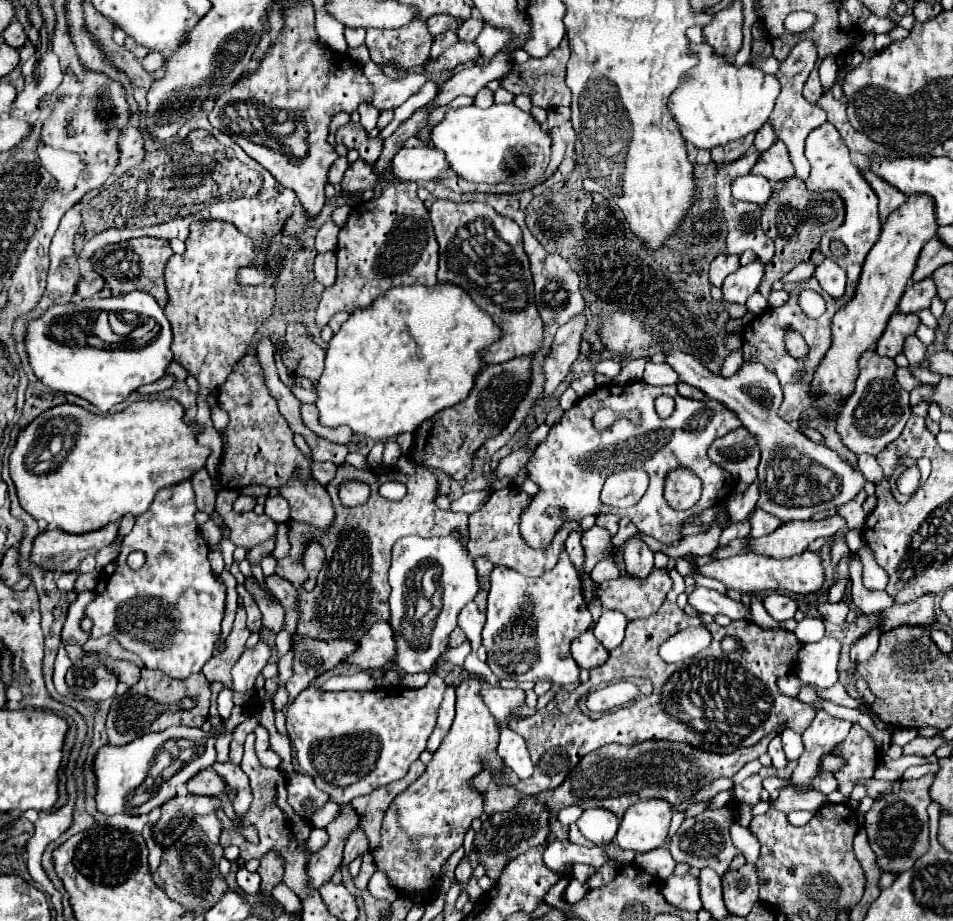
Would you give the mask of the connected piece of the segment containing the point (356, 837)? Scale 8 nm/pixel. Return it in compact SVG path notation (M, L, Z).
M360 815L360 823L354 829L354 833L350 833L350 837L346 839L346 847L344 847L344 865L350 865L358 855L368 851L368 837L362 829L362 815Z

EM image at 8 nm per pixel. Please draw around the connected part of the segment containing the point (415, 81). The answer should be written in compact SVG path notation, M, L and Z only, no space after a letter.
M373 61L364 65L364 75L374 89L374 103L372 105L376 109L396 109L410 95L418 93L420 87L426 83L424 73L416 73L416 71L410 71L408 77L402 81L392 81L380 71L379 65Z

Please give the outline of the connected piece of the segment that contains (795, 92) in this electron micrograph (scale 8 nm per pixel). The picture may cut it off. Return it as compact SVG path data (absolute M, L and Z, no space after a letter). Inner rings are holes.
M800 41L800 43L790 51L788 59L782 61L782 65L780 65L778 73L776 73L778 81L782 83L782 93L778 95L776 105L774 105L774 111L772 111L772 115L770 115L770 121L772 121L774 129L776 129L776 137L786 143L786 147L788 147L788 151L790 151L792 165L794 165L794 169L796 169L796 177L802 179L802 181L806 181L806 177L808 177L808 173L810 173L808 159L804 157L804 141L806 141L810 129L816 129L818 125L824 125L824 123L826 123L826 113L824 113L820 107L808 103L808 101L802 97L802 87L804 87L810 71L814 69L816 61L818 61L818 53L816 53L816 47L814 47L812 41Z

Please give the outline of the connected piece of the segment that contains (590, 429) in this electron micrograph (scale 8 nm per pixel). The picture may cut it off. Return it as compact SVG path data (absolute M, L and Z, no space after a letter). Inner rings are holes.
M634 381L634 383L628 383L628 385L612 385L610 383L610 385L596 387L596 391L592 391L586 397L582 397L570 411L564 411L564 415L558 421L558 425L554 425L550 429L544 445L542 443L538 445L536 453L532 455L530 463L526 465L528 477L540 487L540 493L532 497L530 505L522 513L522 523L520 523L522 539L532 549L546 549L546 545L552 543L554 535L558 533L558 529L566 521L582 521L586 515L614 513L618 517L628 517L638 527L638 531L654 537L656 541L660 541L664 545L674 545L674 541L680 541L684 537L682 529L684 529L686 519L696 517L696 515L704 513L710 507L716 507L724 497L728 497L732 493L734 479L730 477L730 473L726 473L726 469L722 469L720 465L710 461L708 445L712 445L718 437L724 437L726 433L738 429L740 425L742 425L742 421L738 421L738 417L734 417L734 413L730 413L730 409L726 409L720 401L714 401L714 399L692 401L692 399L680 397L678 391L676 391L676 385L652 387L652 385L646 385L642 381ZM658 395L670 395L676 401L676 409L674 409L672 417L668 417L668 419L660 419L658 417L658 413L654 409L654 399ZM604 407L612 409L616 413L626 413L626 411L638 409L640 411L640 423L632 423L630 419L616 419L608 429L596 431L592 417L594 417L596 409L604 409ZM630 467L640 467L642 471L646 471L650 475L650 485L648 485L648 491L644 493L644 497L634 507L628 507L628 509L614 509L614 507L604 505L600 501L600 491L602 491L602 485L604 485L606 477L610 477L612 473L618 473L620 469L630 469ZM676 467L692 469L692 473L700 477L702 487L704 487L700 501L692 509L688 509L688 511L676 511L664 499L664 479Z

